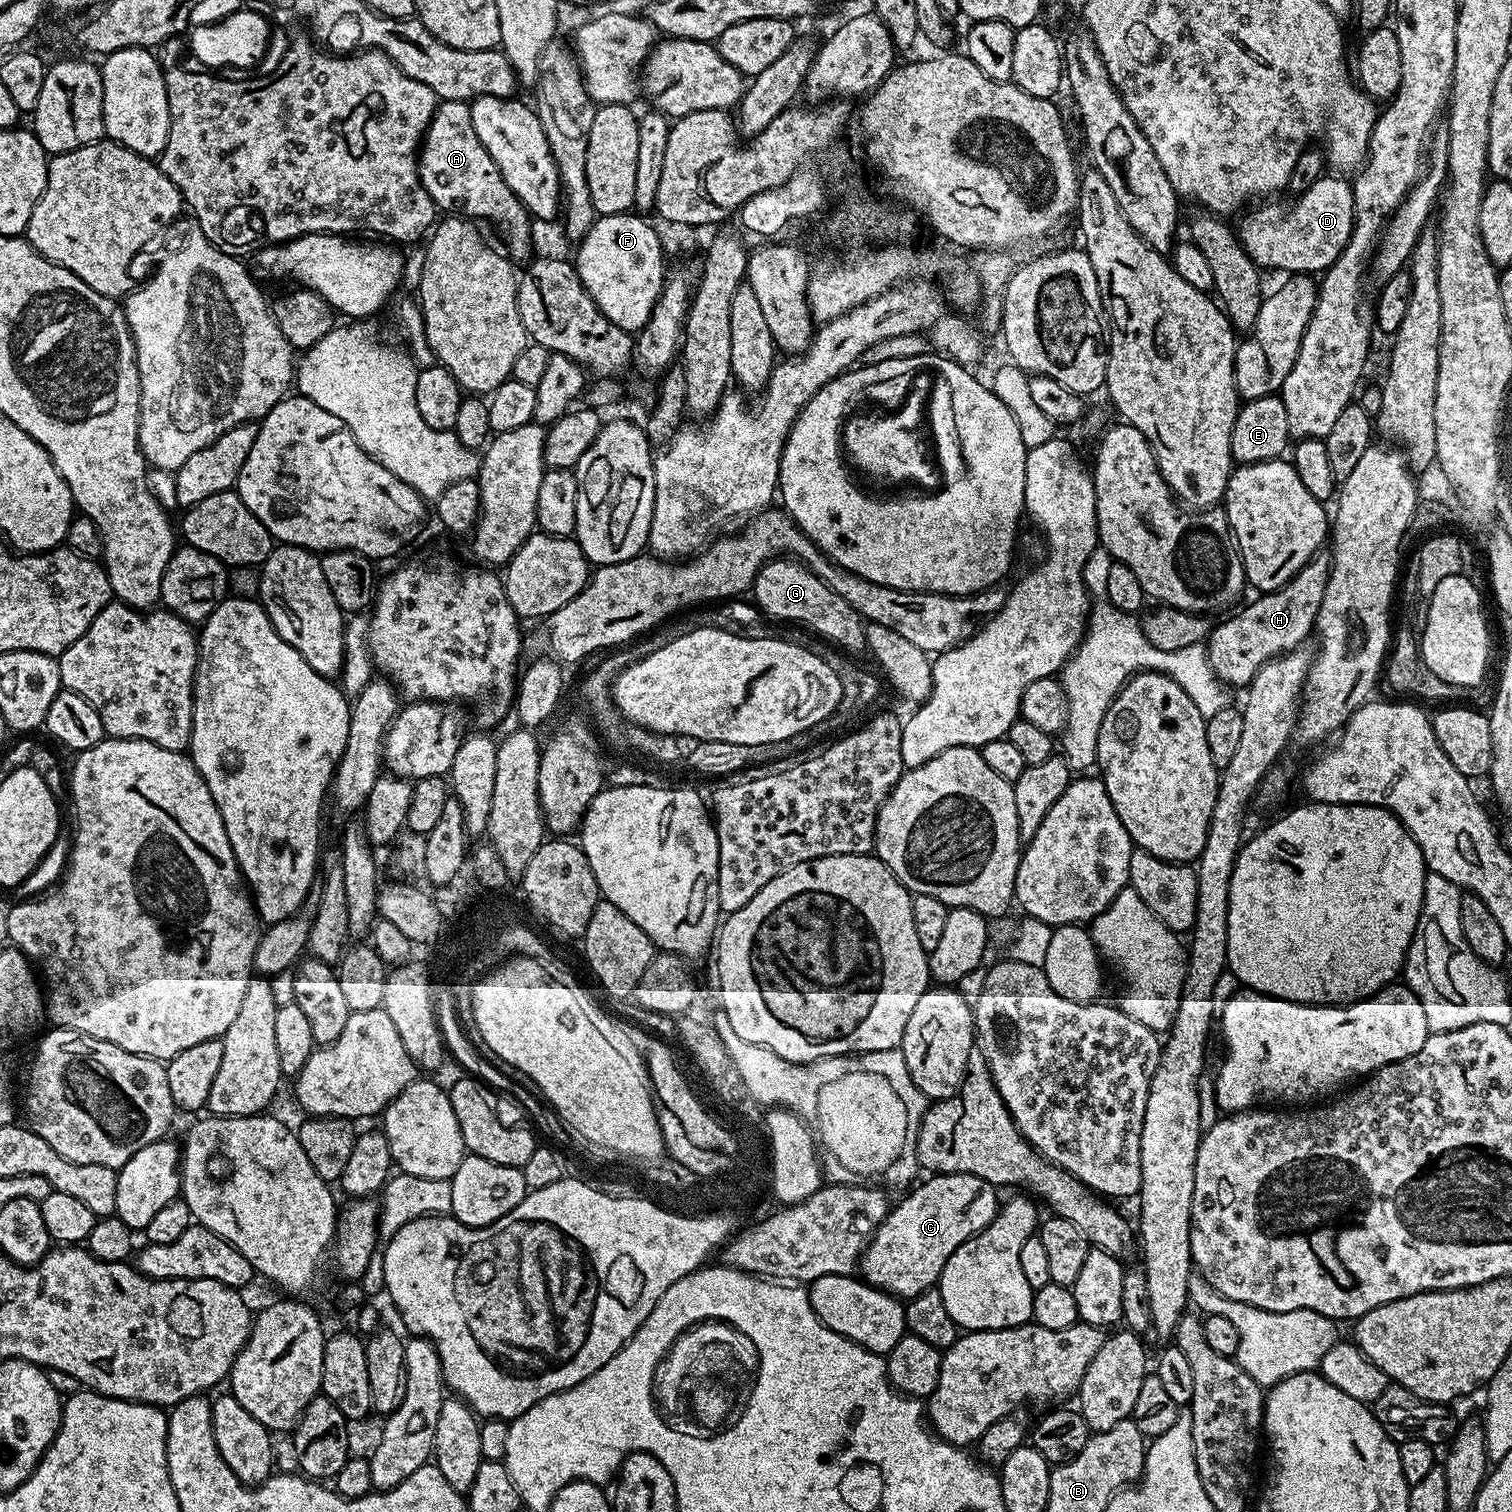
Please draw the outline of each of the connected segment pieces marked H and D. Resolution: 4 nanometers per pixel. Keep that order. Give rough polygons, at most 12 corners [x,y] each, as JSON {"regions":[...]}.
{"regions":[[[1321,550],[1217,623],[1210,666],[1247,686],[1313,635],[1331,569]],[[1352,185],[1305,193],[1241,215],[1256,267],[1322,274],[1352,233]]]}

